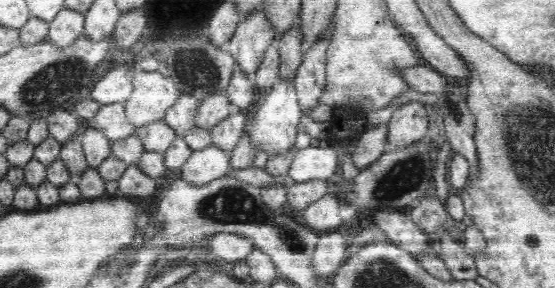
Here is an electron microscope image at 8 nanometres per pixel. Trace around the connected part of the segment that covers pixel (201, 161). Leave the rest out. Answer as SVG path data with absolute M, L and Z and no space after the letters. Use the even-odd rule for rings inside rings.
M211 143L203 150L192 151L181 167L181 179L191 185L201 186L225 177L230 171L230 152Z

